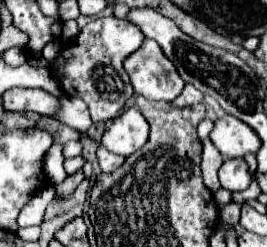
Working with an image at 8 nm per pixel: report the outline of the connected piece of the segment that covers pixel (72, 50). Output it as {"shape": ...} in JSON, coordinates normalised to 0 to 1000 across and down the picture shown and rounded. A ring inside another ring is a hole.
{"shape":[[[431,65],[363,73],[341,81],[296,130],[273,178],[251,186],[199,251],[176,251],[154,219],[109,219],[101,251],[124,267],[184,275],[251,389],[288,389],[326,421],[348,494],[408,494],[453,453],[468,413],[498,389],[498,348],[461,275],[461,243],[491,211],[521,202],[536,162],[536,130],[483,81],[446,81]]]}

